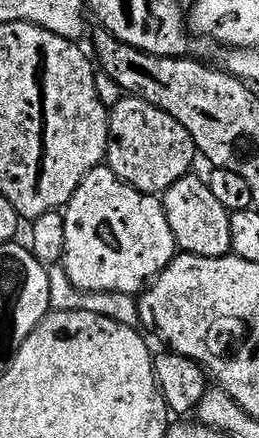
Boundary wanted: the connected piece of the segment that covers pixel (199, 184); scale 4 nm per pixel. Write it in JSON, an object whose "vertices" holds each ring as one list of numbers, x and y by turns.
{"vertices":[[188,174,168,188,161,196,162,207,166,210,168,225,179,252,199,255,201,259,221,259,232,251,230,220,224,214,220,201,213,196,209,182,196,176]]}

